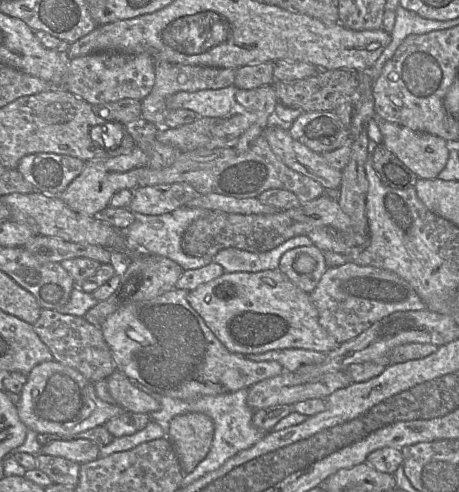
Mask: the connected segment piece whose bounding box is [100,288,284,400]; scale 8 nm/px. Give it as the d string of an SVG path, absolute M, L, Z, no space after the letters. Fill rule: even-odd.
M174 288L153 299L131 303L107 317L100 329L117 370L158 394L181 400L235 392L284 372L276 361L253 361L229 351L191 307L187 301L188 292Z

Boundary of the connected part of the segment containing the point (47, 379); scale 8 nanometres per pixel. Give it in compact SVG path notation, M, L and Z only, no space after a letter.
M56 360L36 365L27 375L18 404L20 420L29 430L38 434L53 433L71 435L102 426L126 410L118 404L101 400L95 392L94 383L77 370Z

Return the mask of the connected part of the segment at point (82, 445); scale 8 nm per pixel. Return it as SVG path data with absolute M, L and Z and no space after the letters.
M88 439L56 440L43 446L40 453L63 457L79 464L99 458L100 446Z

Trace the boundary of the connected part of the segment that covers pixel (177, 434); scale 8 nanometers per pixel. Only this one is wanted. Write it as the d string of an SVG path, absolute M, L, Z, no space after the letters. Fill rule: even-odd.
M190 412L175 416L167 438L172 443L184 474L192 472L207 456L214 437L214 422L208 415Z

